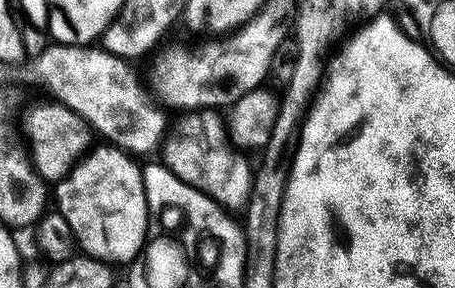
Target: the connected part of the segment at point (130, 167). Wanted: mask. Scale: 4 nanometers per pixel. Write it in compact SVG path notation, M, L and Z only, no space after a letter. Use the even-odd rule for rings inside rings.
M101 143L98 149L96 147L90 148L74 164L69 173L56 182L56 212L61 213L63 219L67 221L80 252L86 257L97 257L100 261L110 263L118 263L117 261L133 263L138 260L139 254L147 244L151 218L147 207L147 199L145 198L143 179L141 178L143 169L140 164L137 166L133 160L134 158L125 150L108 143Z

